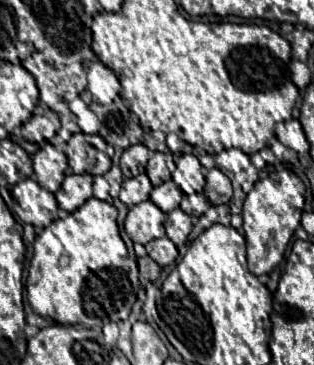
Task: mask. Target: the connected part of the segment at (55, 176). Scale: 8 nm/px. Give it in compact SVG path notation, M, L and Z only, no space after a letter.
M45 144L35 156L33 156L33 170L35 170L35 178L37 182L51 190L57 192L69 172L69 164L67 164L67 156L63 154L61 148L53 146L53 144Z

